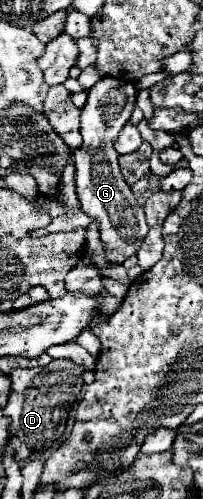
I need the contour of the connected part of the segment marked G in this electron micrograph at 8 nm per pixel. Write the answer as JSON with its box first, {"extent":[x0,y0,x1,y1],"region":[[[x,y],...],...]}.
{"extent":[73,77,149,265],"region":[[[113,77],[99,79],[89,89],[87,103],[81,111],[83,147],[79,147],[73,153],[75,167],[77,167],[77,173],[75,173],[77,197],[79,197],[81,209],[99,225],[103,251],[109,265],[121,265],[131,255],[137,255],[137,249],[141,247],[149,231],[145,223],[143,205],[139,203],[131,187],[123,179],[119,163],[117,163],[117,151],[113,149],[113,141],[117,133],[129,121],[131,111],[135,107],[135,93],[137,89],[129,81],[121,81]]]}

